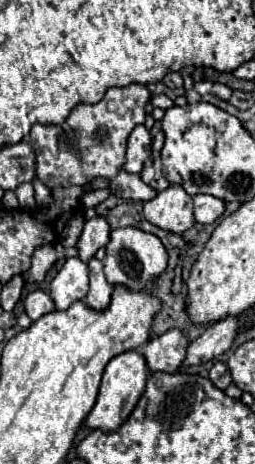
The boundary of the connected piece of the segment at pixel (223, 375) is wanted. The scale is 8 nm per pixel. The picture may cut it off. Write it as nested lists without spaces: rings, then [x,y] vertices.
[[[215,363],[209,371],[209,379],[221,391],[225,391],[231,385],[231,375],[229,375],[229,369],[225,363]]]

